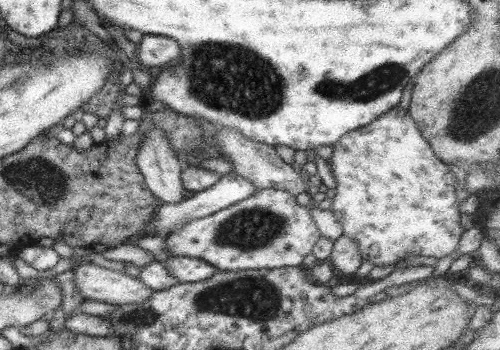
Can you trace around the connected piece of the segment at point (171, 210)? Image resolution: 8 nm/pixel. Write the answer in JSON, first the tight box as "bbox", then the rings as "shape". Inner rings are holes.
{"bbox":[150,172,257,238],"shape":[[[233,172],[226,173],[225,175],[221,175],[220,179],[218,179],[214,185],[195,192],[189,198],[182,199],[182,201],[174,204],[160,203],[154,212],[154,218],[152,218],[152,222],[150,222],[150,227],[156,236],[165,238],[172,226],[182,224],[182,222],[187,223],[189,220],[210,216],[210,214],[214,214],[214,212],[218,212],[218,210],[228,208],[228,206],[232,206],[232,204],[244,200],[244,198],[252,195],[256,190],[257,189],[248,182],[248,178],[236,176]]]}

